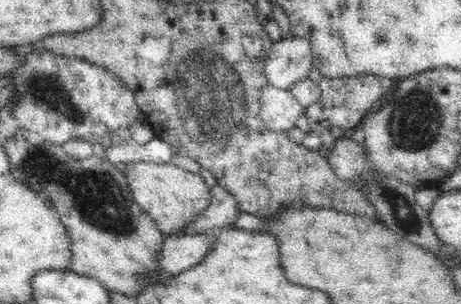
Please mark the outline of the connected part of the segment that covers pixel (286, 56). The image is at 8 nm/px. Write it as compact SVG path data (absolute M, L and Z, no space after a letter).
M293 36L274 42L263 66L267 84L285 90L308 78L311 68L311 42L306 37Z

